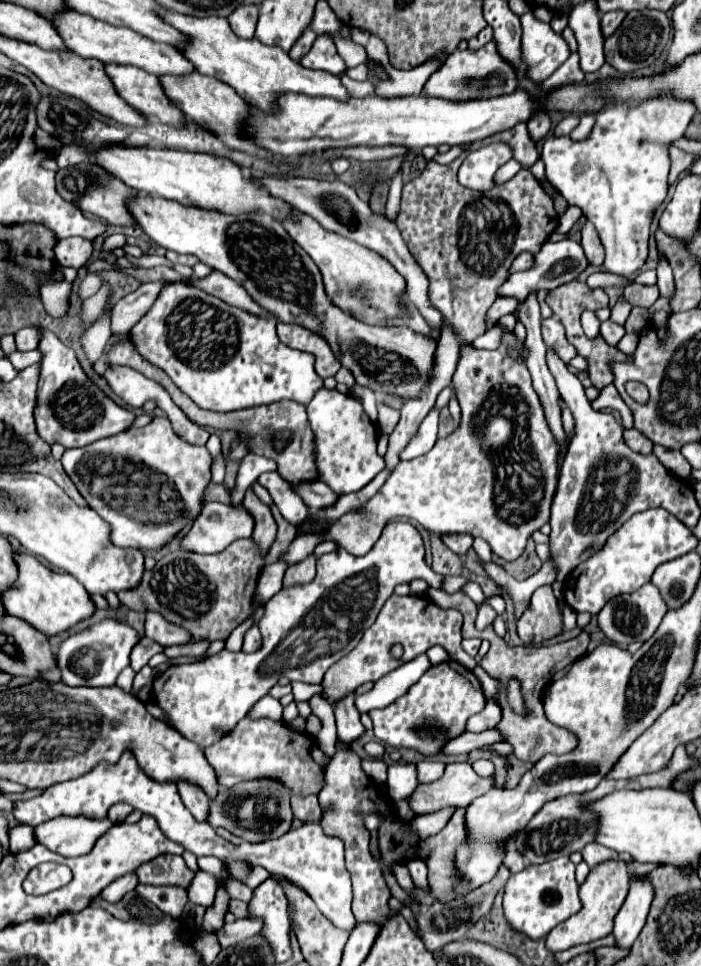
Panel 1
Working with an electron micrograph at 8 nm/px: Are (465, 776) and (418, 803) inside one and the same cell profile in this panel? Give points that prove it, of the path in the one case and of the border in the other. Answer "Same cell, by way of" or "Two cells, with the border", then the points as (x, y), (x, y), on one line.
Same cell, by way of (440, 786)

